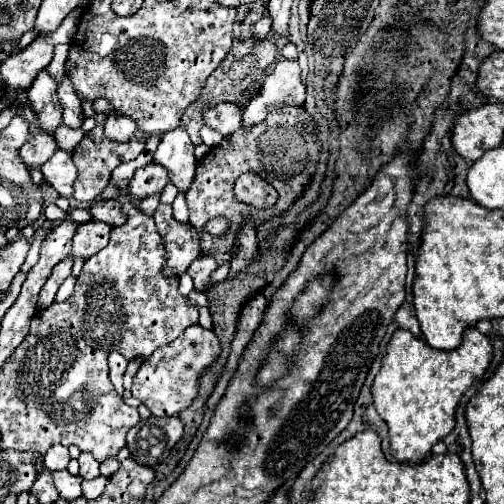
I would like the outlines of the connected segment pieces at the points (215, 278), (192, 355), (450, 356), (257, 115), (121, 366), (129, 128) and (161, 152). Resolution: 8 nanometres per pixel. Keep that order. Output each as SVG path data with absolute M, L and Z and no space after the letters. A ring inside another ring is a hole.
M226 262L219 266L211 275L210 280L207 282L207 288L210 288L228 278L230 270L230 263Z
M192 325L176 341L172 341L172 345L156 349L156 353L146 359L146 363L134 375L132 395L138 397L156 417L178 415L196 399L198 379L220 357L220 351L220 341L210 329Z
M476 327L464 331L464 341L452 351L440 351L398 329L386 345L382 367L372 383L378 415L388 425L390 453L400 463L422 463L432 445L454 429L454 409L464 391L482 379L492 359L492 345Z
M280 59L272 73L264 79L260 95L250 101L244 111L244 129L262 123L268 111L284 105L304 105L306 87L300 79L300 67L294 59Z
M112 353L112 355L108 357L108 375L110 375L110 381L112 381L112 385L114 385L114 389L116 389L118 395L124 393L122 375L124 375L124 371L126 371L126 365L128 365L128 361L126 361L120 353Z
M112 113L106 119L106 137L118 141L118 143L126 143L130 139L130 135L134 135L136 131L136 123L124 115Z
M182 127L164 133L154 153L154 163L160 163L168 169L168 179L178 187L180 193L190 189L196 173L196 157L194 145Z

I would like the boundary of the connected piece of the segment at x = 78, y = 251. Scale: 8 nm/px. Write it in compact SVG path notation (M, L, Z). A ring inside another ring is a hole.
M90 221L80 227L76 227L74 239L72 239L72 253L68 259L88 259L96 255L100 249L108 245L108 235L110 235L110 225L102 221Z

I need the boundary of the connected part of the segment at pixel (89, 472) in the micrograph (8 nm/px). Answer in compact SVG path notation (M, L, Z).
M82 453L78 457L78 463L80 463L80 477L82 479L96 479L100 475L98 461L90 453Z

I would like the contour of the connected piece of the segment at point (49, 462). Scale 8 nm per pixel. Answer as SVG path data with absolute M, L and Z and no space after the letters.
M52 445L44 455L44 465L52 471L66 469L68 461L70 461L70 455L68 455L68 447L64 447L64 445Z

